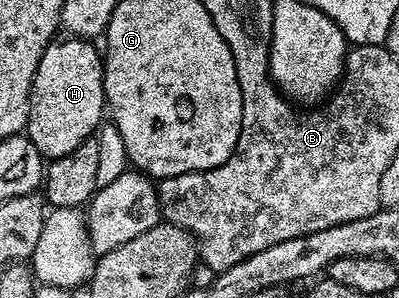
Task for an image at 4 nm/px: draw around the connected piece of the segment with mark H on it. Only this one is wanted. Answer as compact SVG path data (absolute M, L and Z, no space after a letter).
M63 37L51 42L50 47L40 56L40 64L36 68L36 76L30 89L30 118L26 121L25 133L30 143L38 149L43 159L53 160L60 156L68 156L72 148L80 145L84 139L91 137L99 129L107 109L106 93L102 87L104 58L93 41L81 38Z

